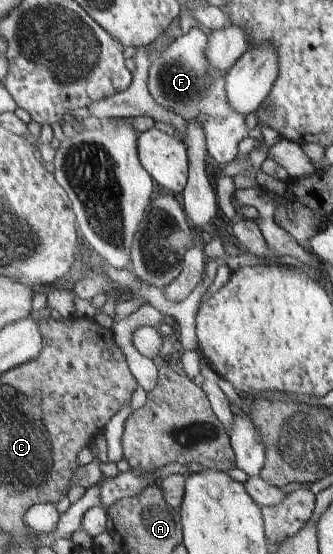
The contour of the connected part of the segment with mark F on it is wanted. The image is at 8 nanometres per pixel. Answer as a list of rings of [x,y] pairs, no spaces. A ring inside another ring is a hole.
[[[194,26],[188,33],[175,39],[174,43],[169,45],[160,57],[153,59],[152,63],[150,63],[148,87],[151,96],[154,96],[155,102],[159,106],[178,113],[185,119],[186,123],[192,124],[192,118],[197,118],[201,126],[203,126],[208,154],[219,164],[229,164],[229,162],[233,162],[235,157],[237,157],[239,142],[249,136],[249,128],[247,128],[245,114],[236,111],[228,99],[228,92],[226,91],[227,74],[213,67],[208,59],[208,44],[208,36],[197,26]]]

